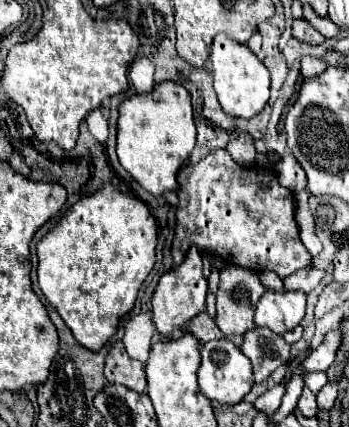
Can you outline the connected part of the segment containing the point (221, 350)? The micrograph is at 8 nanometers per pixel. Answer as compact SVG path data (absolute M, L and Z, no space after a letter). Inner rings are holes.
M229 339L207 341L205 345L201 345L201 357L203 361L199 367L199 387L205 397L225 405L237 405L251 391L255 383L251 375L251 363Z

